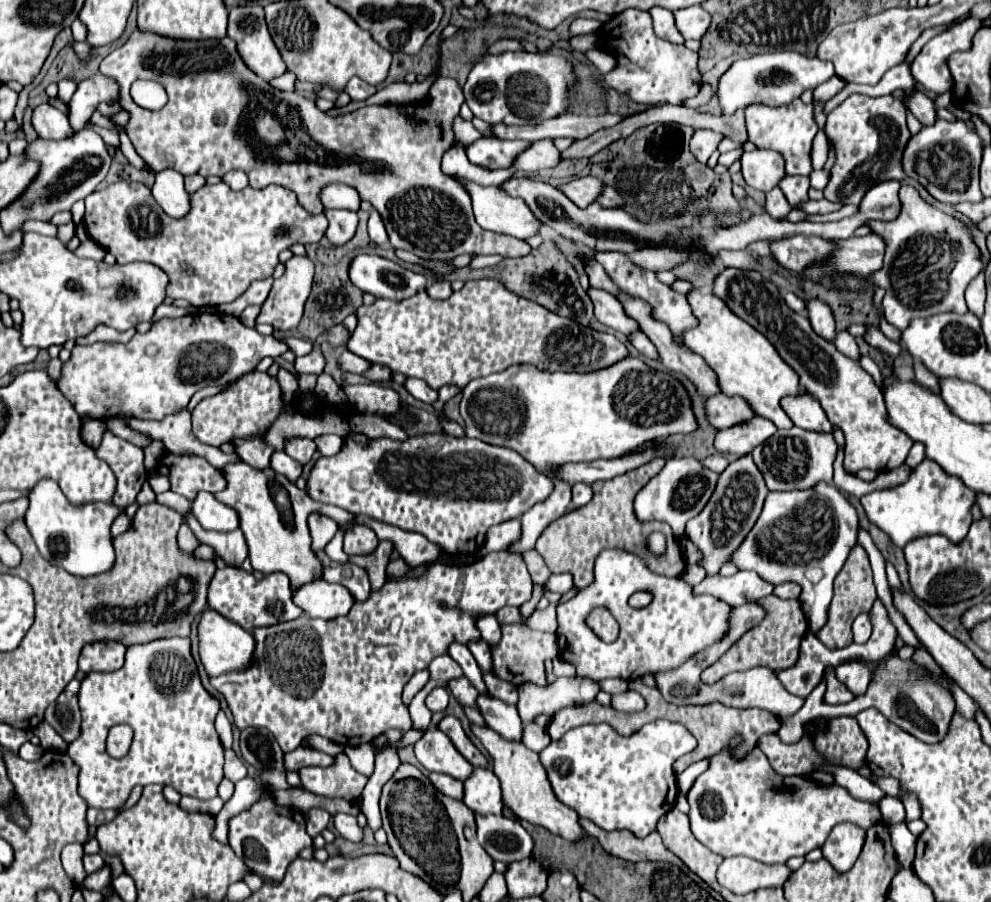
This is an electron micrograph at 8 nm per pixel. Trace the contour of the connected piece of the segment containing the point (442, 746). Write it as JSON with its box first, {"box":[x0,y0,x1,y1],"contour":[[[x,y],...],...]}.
{"box":[415,727,473,781],"contour":[[[435,727],[415,743],[415,755],[429,773],[445,773],[459,781],[465,781],[473,773],[473,765],[469,765],[469,761],[457,753],[449,737]]]}

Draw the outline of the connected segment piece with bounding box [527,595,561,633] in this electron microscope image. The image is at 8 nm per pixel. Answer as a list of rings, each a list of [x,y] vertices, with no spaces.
[[[551,595],[549,597],[549,607],[547,609],[535,609],[535,613],[529,617],[527,625],[531,629],[541,629],[541,631],[557,631],[557,603],[561,601],[561,595]]]

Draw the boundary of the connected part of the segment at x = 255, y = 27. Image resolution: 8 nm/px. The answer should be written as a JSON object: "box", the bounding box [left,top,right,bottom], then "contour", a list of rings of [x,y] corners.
{"box":[229,5,287,81],"contour":[[[259,5],[233,7],[229,11],[229,37],[237,43],[239,55],[249,65],[249,69],[255,71],[259,77],[263,77],[265,81],[271,81],[271,79],[275,79],[275,77],[279,77],[279,75],[283,75],[287,71],[285,61],[283,61],[279,49],[273,45],[273,39],[271,39],[269,31],[267,31],[263,7],[259,7]]]}

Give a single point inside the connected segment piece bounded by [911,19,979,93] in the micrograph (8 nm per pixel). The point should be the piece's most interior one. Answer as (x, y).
(930, 68)

